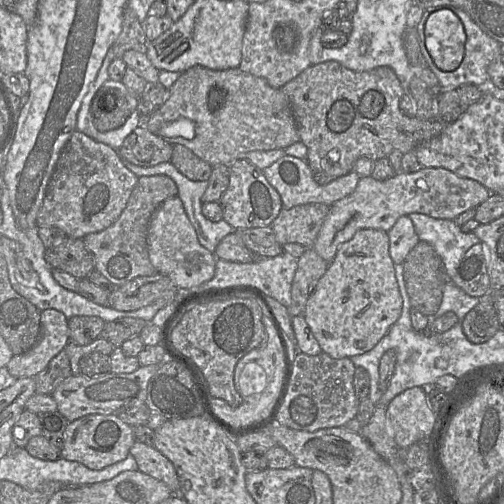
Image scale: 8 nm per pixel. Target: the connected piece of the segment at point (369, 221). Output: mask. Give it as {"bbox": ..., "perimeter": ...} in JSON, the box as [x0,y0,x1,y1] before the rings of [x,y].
{"bbox":[312,167,491,263],"perimeter":[[[423,167],[412,173],[402,171],[383,181],[376,180],[371,175],[361,177],[350,195],[330,206],[312,248],[330,263],[339,246],[349,241],[360,229],[372,228],[388,232],[398,218],[411,213],[454,220],[461,213],[485,202],[490,195],[491,192],[481,183],[460,177],[445,168]]]}

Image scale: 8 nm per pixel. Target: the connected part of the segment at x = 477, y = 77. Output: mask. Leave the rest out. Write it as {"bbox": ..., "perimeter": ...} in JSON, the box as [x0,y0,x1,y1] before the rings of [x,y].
{"bbox":[421,7,503,90],"perimeter":[[[449,7],[461,20],[466,33],[465,56],[454,71],[442,71],[427,51],[421,51],[427,67],[435,74],[442,90],[450,90],[464,84],[481,86],[488,79],[487,68],[492,60],[503,53],[503,45],[483,32],[462,9]]]}

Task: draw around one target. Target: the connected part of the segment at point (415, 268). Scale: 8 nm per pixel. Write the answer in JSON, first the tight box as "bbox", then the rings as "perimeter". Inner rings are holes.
{"bbox":[402,241,449,317],"perimeter":[[[419,241],[402,265],[411,308],[433,317],[440,307],[443,288],[449,280],[441,259],[429,243]]]}

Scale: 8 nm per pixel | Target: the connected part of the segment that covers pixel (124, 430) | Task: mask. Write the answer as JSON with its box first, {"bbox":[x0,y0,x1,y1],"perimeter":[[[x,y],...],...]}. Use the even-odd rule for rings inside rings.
{"bbox":[60,414,135,470],"perimeter":[[[90,414],[68,423],[60,455],[63,459],[79,462],[89,469],[101,470],[126,459],[135,441],[132,426],[117,415]]]}

